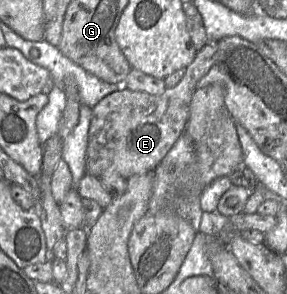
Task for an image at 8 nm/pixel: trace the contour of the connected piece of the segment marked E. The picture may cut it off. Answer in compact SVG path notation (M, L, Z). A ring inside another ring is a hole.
M217 42L207 43L185 68L181 81L160 95L122 87L92 107L85 173L97 178L116 173L128 179L153 171L184 132L197 82L216 63L217 54Z

